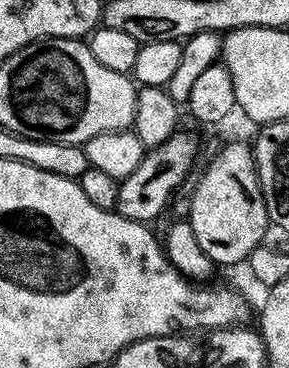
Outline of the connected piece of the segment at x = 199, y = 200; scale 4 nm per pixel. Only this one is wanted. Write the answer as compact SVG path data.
M232 141L229 145L225 144L207 164L208 170L201 175L196 189L191 190L192 206L186 220L194 227L194 236L213 266L247 262L270 230L266 203L256 174L253 146Z

